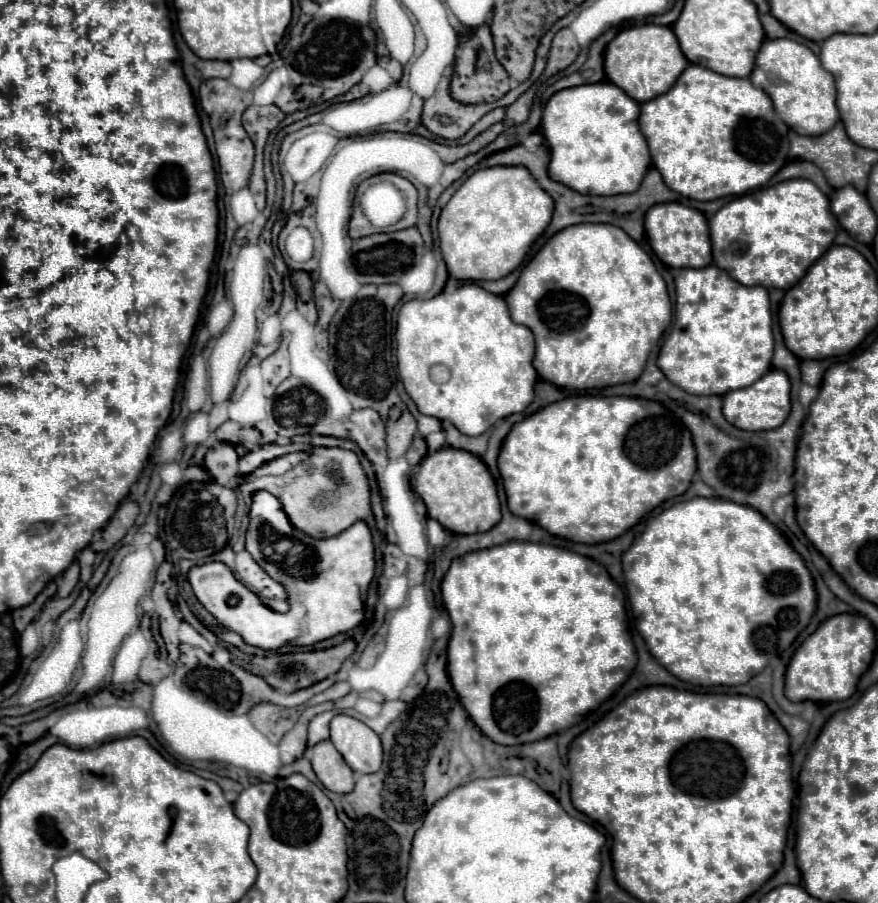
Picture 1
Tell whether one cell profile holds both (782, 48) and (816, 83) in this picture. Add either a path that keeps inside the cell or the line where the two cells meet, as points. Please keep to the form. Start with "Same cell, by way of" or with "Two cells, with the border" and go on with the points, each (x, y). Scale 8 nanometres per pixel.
Same cell, by way of (813, 80)

